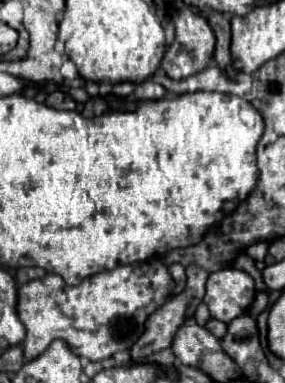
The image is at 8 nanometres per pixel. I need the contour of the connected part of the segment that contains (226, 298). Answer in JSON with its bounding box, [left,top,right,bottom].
[203,269,255,323]

